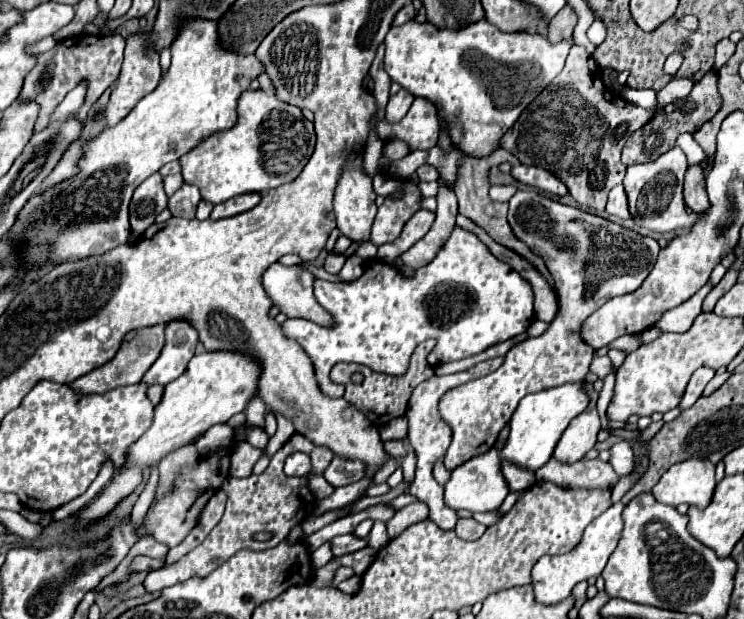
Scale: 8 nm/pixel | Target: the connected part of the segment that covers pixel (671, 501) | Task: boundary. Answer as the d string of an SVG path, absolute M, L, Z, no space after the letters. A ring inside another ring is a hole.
M687 459L673 465L651 489L663 505L677 507L681 503L705 509L715 491L715 465L705 459Z

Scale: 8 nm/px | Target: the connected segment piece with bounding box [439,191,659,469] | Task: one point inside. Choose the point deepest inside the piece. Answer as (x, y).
(591, 260)

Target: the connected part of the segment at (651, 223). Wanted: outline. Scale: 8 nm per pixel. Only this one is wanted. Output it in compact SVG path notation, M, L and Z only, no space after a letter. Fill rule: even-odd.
M673 147L659 159L651 163L631 165L627 167L623 187L629 199L629 211L633 221L639 227L645 227L655 233L669 233L677 229L691 229L693 223L699 221L701 213L693 213L687 209L683 201L683 177L687 171L687 159L685 153L679 147Z

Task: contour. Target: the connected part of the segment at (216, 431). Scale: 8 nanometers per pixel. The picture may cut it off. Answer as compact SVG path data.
M223 423L223 425L213 425L213 429L207 429L203 433L203 437L199 437L195 441L195 447L199 453L209 453L209 449L227 449L231 443L233 443L233 429Z

